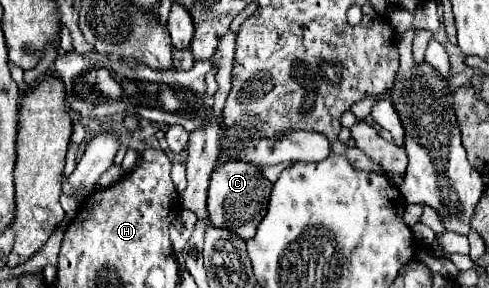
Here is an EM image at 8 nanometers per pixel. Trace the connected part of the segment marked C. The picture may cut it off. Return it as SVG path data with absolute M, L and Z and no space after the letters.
M227 161L211 175L209 199L207 199L211 225L219 229L227 229L237 237L241 237L243 241L249 241L267 213L271 187L273 185L261 175L261 171L255 165L249 165L245 161Z

